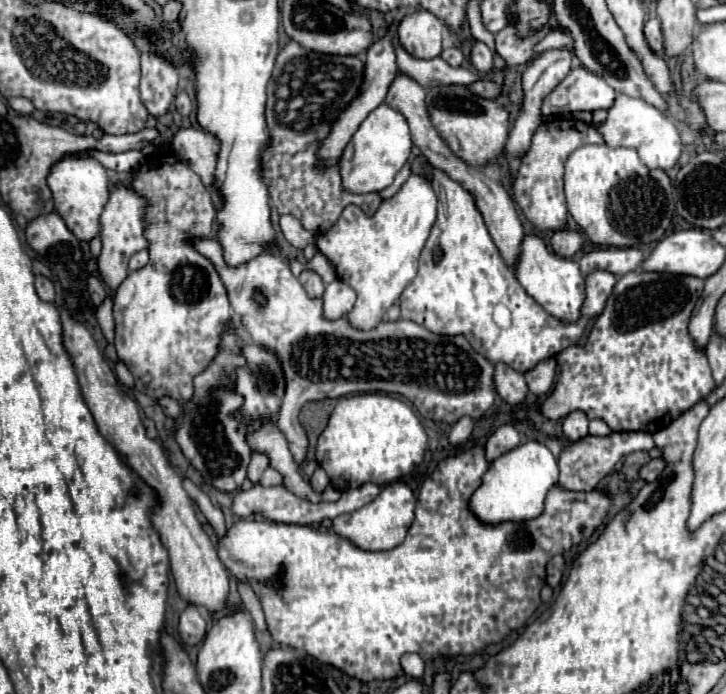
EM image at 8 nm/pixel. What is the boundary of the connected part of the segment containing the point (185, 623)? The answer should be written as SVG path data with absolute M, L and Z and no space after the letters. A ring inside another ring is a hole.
M188 606L180 614L180 626L178 626L180 638L184 646L198 646L206 636L206 620L202 612L196 606Z

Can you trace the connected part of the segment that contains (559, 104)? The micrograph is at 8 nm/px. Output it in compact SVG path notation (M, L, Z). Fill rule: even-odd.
M574 68L542 102L542 116L570 114L576 110L594 112L598 108L608 110L614 104L616 92L606 80L586 68Z

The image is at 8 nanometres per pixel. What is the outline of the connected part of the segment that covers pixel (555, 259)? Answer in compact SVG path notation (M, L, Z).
M526 234L522 240L522 254L518 254L518 262L514 262L512 270L526 294L530 294L548 314L568 322L578 320L580 304L584 300L584 276L576 260L562 258L550 252L550 248L540 236Z

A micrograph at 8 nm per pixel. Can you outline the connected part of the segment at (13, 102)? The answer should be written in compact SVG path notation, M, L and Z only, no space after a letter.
M10 98L8 104L20 114L32 114L34 112L34 104L28 98Z

